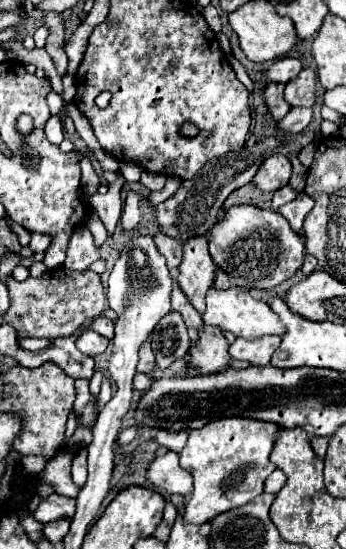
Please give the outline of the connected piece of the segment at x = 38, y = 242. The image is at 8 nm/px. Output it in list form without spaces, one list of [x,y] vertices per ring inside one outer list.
[[[33,234],[33,238],[31,238],[31,250],[33,252],[45,252],[47,248],[49,248],[49,244],[51,244],[51,236],[47,236],[47,234]]]

